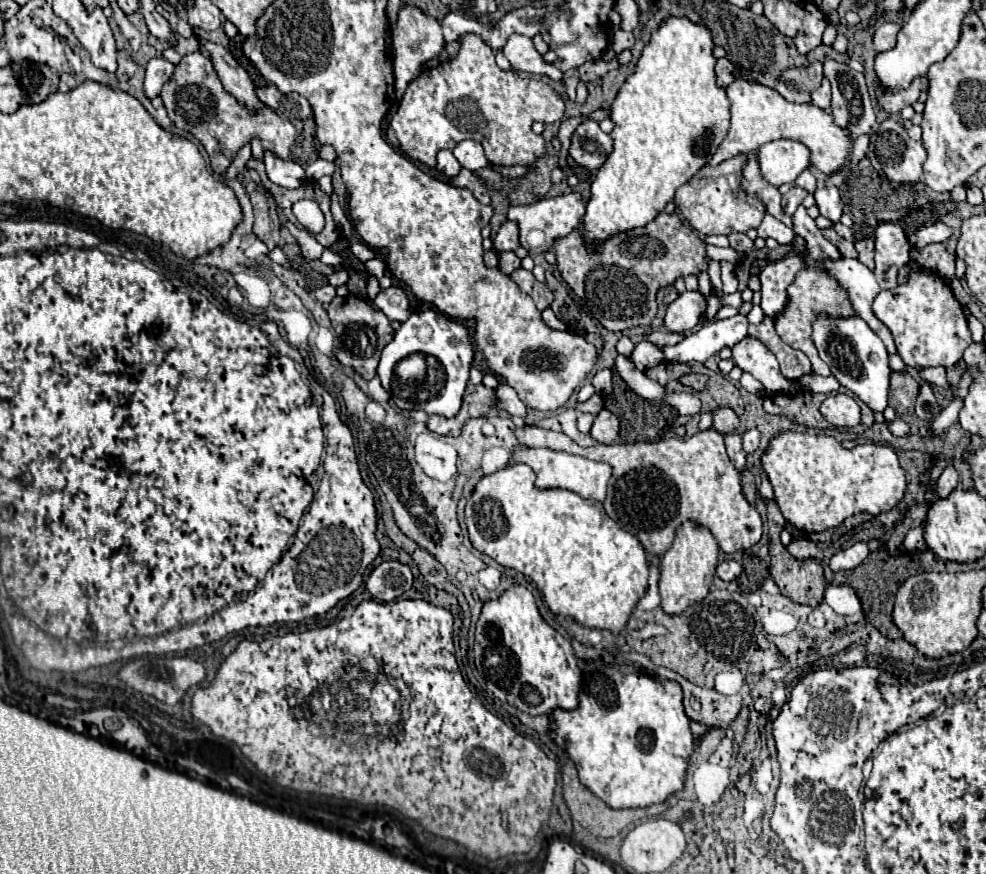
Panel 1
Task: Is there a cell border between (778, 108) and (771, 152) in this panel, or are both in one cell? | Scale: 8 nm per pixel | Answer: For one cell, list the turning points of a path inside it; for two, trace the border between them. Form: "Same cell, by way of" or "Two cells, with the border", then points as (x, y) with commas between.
Two cells, with the border (755, 154), (762, 145), (776, 139), (800, 140), (811, 151), (812, 167)

